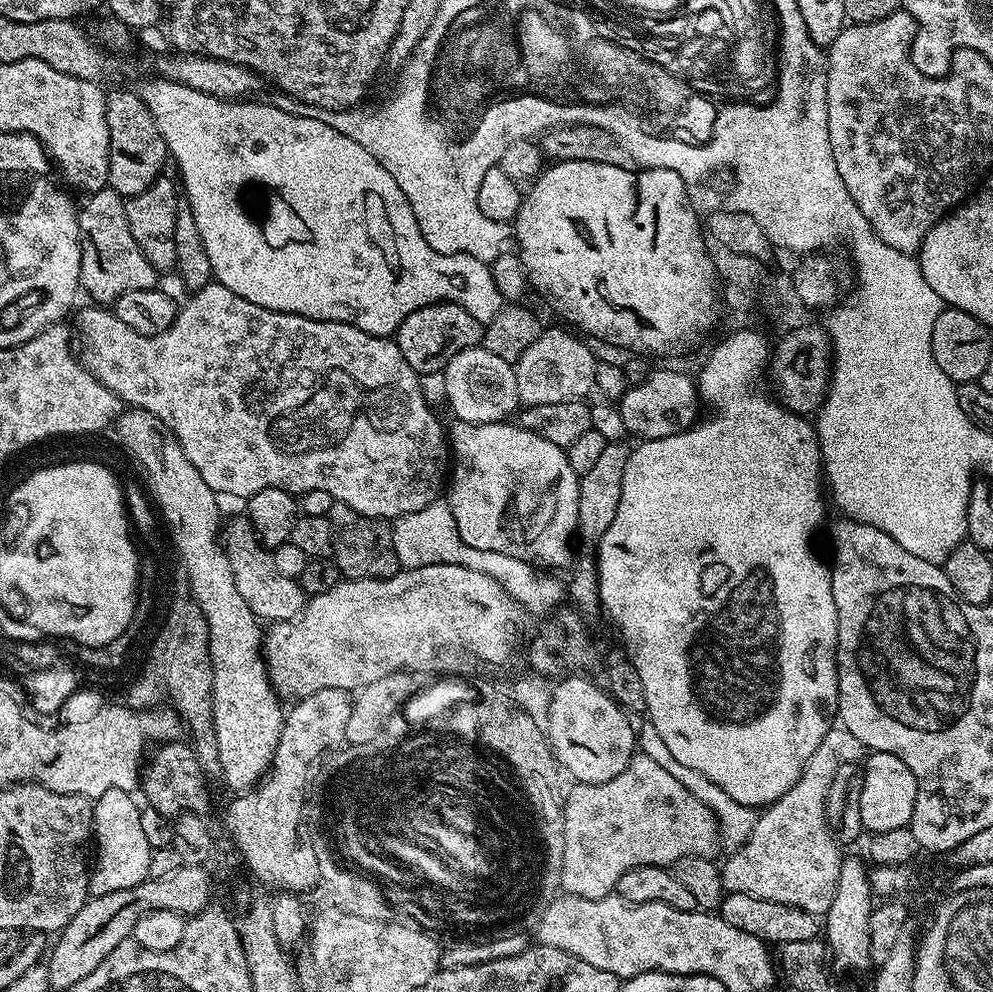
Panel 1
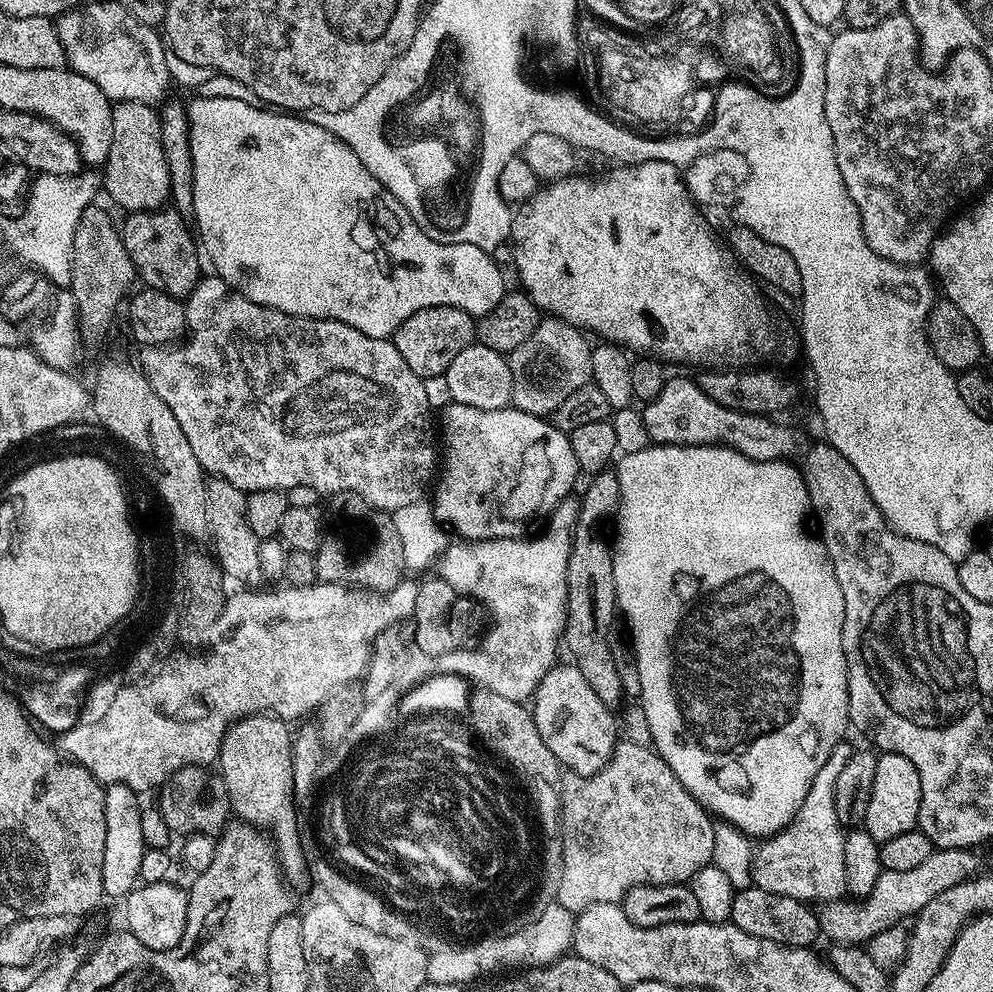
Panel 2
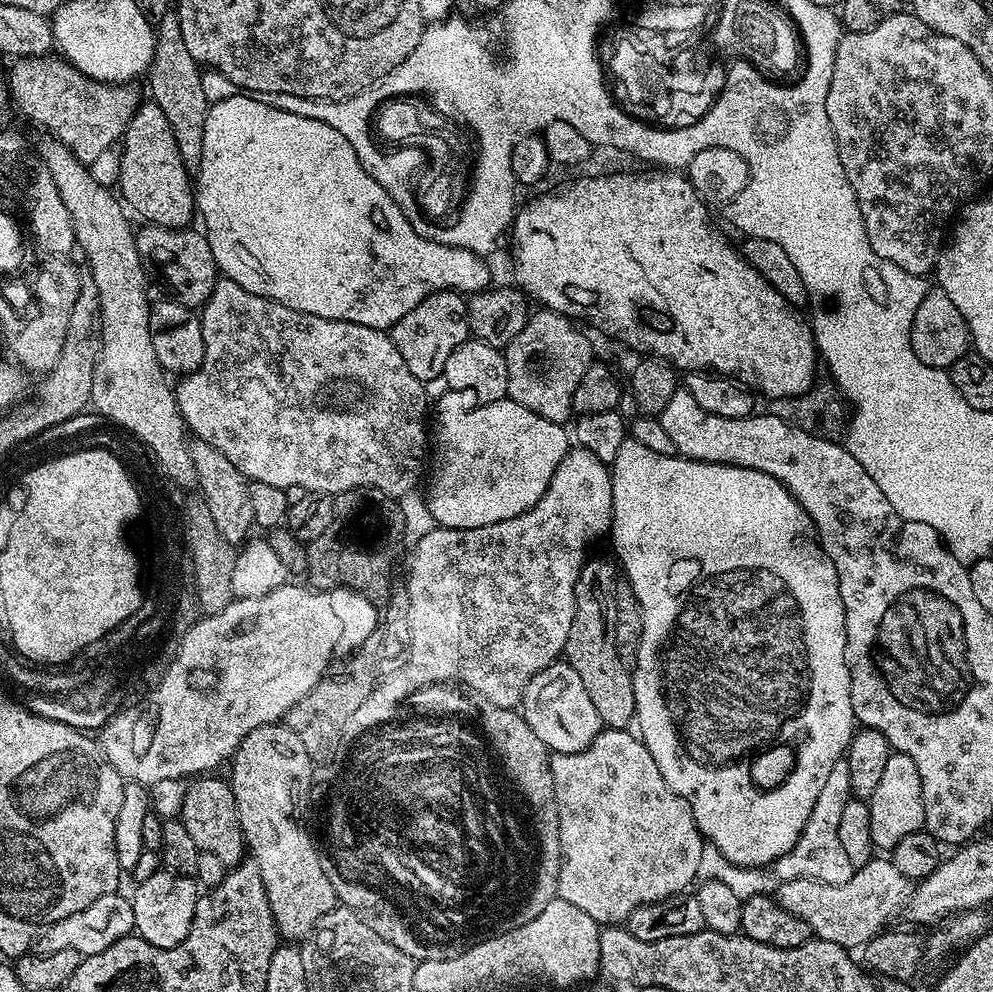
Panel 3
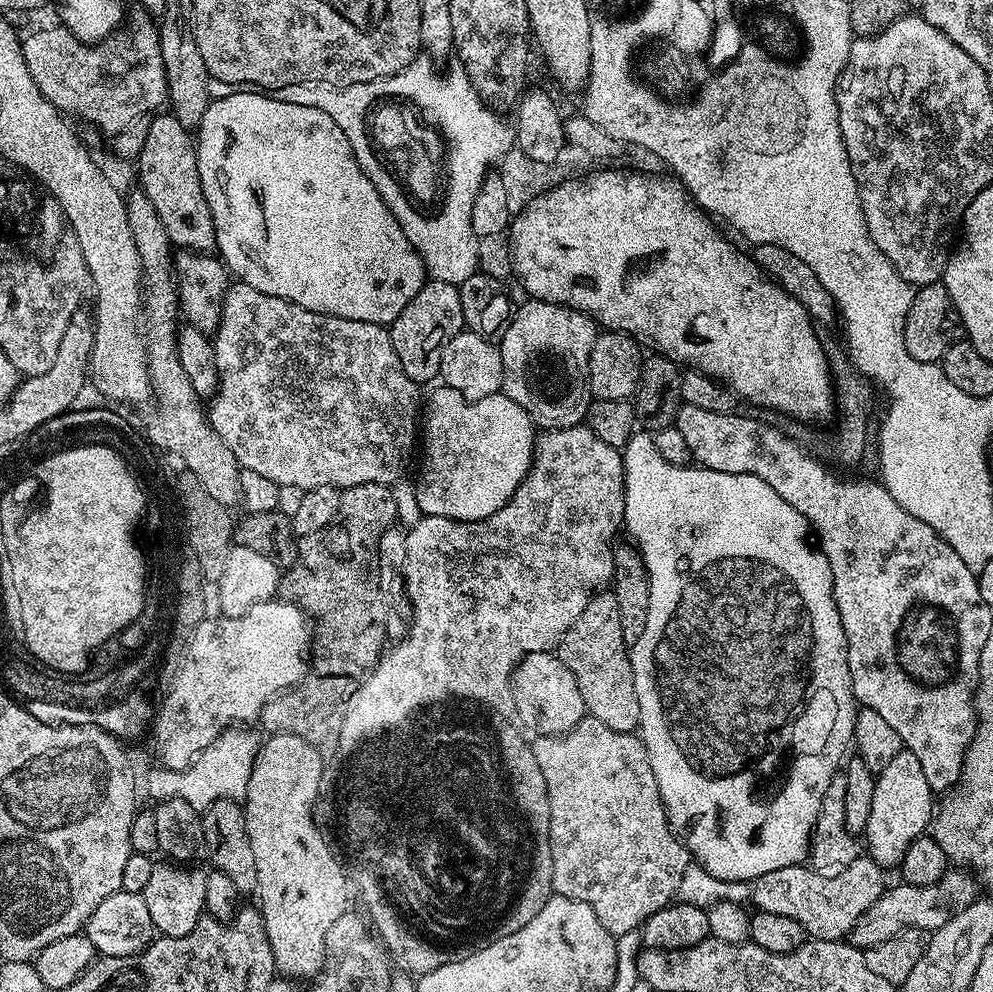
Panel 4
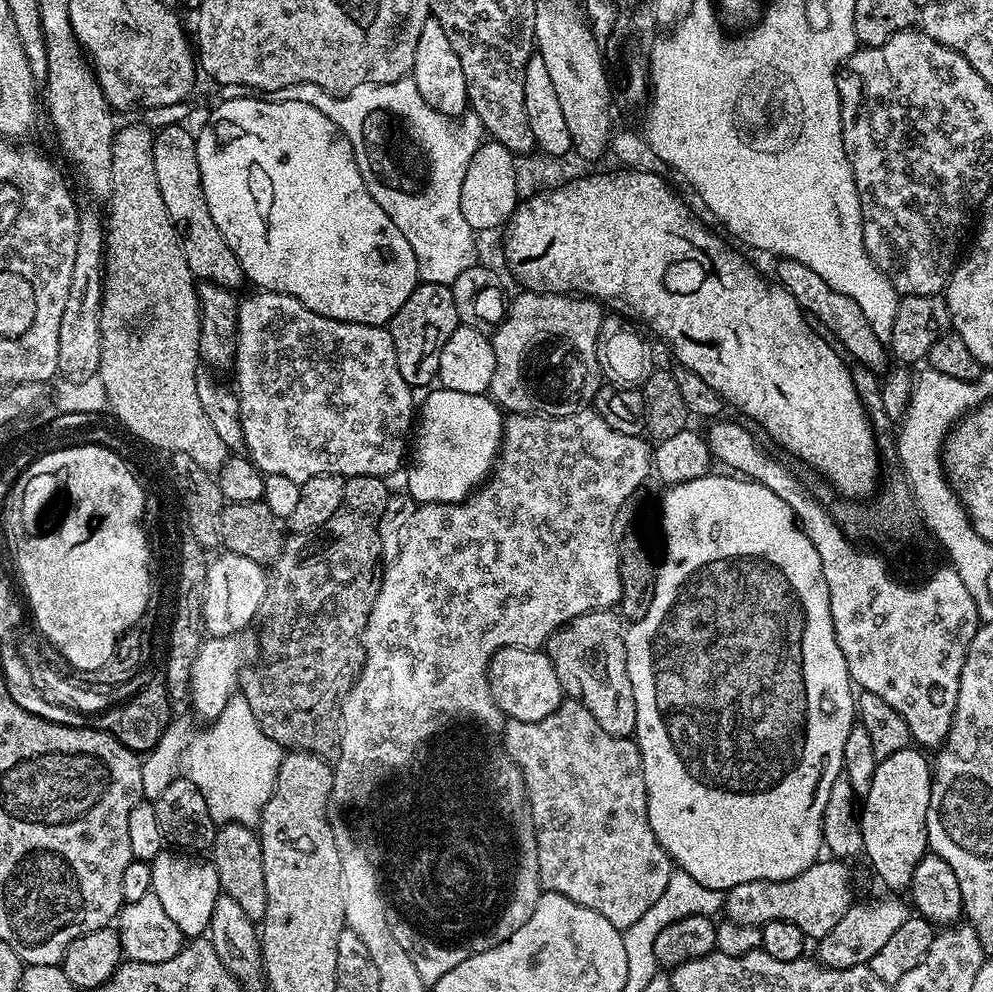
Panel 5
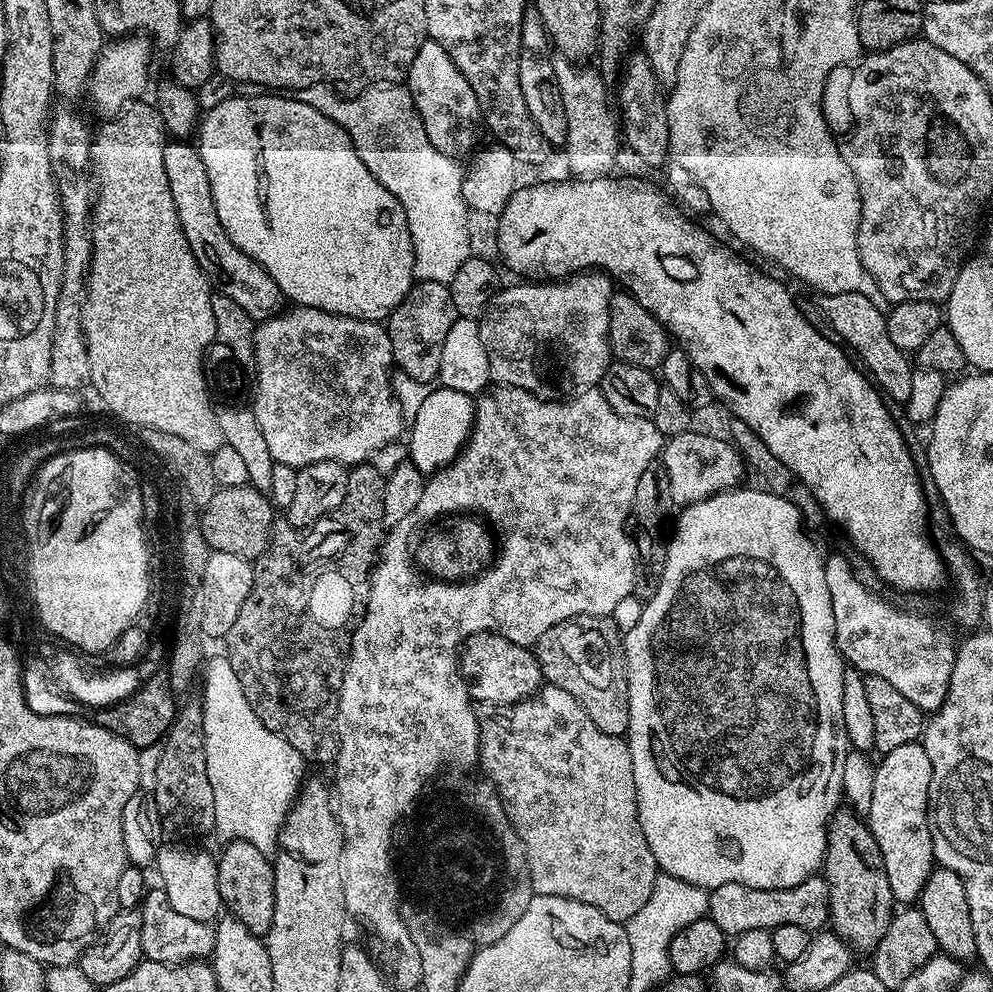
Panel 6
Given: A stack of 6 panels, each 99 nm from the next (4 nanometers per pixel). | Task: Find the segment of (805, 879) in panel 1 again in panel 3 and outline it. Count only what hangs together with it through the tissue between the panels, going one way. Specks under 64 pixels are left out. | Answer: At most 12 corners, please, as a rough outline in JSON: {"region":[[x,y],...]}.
{"region":[[847,759],[830,766],[798,842],[777,881],[850,882],[838,838],[853,799]]}

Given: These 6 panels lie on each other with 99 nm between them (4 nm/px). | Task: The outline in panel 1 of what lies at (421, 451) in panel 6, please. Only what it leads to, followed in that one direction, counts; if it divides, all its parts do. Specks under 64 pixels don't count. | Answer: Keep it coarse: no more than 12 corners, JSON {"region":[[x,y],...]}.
{"region":[[516,422],[450,428],[462,541],[568,560],[580,477]]}

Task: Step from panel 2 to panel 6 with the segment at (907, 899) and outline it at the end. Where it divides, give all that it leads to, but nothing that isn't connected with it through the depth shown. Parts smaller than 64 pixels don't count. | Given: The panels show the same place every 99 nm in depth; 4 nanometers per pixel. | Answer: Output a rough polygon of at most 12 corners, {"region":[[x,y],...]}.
{"region":[[726,882],[707,919],[729,938],[746,930],[829,923],[828,883],[762,890]]}

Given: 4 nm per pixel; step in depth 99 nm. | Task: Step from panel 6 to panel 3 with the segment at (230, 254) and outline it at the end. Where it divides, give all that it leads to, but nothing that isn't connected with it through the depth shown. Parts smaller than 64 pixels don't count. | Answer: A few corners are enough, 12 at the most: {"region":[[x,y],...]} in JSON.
{"region":[[141,103],[122,137],[119,195],[159,228],[186,228],[194,180],[170,121]]}

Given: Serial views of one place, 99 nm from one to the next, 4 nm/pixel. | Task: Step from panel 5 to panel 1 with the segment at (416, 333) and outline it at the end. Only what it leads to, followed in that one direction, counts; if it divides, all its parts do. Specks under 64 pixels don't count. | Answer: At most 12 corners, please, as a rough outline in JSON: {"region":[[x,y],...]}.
{"region":[[457,304],[414,310],[394,333],[417,374],[481,347],[484,325]]}

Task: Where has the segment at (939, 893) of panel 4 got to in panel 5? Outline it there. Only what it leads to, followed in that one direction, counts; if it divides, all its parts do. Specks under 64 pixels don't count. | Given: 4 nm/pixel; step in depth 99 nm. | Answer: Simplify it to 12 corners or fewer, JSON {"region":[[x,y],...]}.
{"region":[[900,898],[853,903],[815,945],[819,963],[853,968],[910,915]]}

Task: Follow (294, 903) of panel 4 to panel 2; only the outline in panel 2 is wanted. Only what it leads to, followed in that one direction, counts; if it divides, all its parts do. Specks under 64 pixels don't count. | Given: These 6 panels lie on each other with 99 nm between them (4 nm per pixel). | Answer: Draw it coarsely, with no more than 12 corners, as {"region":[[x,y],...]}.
{"region":[[289,725],[228,728],[218,774],[232,812],[267,834],[289,881],[306,876]]}

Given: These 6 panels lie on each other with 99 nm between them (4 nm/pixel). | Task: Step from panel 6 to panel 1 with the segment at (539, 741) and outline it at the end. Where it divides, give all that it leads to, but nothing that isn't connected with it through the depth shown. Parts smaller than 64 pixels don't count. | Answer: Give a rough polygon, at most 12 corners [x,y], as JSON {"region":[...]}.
{"region":[[637,754],[564,798],[559,887],[722,852],[675,771]]}

